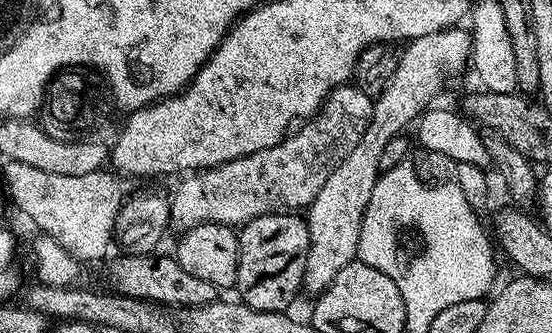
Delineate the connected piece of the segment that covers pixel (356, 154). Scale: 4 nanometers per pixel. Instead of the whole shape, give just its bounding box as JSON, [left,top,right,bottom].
[303,26,471,297]

